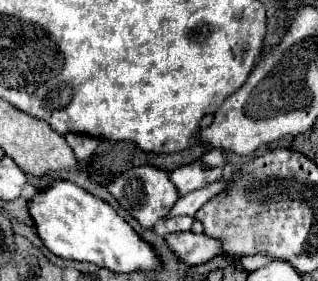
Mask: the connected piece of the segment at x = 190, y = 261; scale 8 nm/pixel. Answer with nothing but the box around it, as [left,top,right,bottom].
[166,233,222,265]

